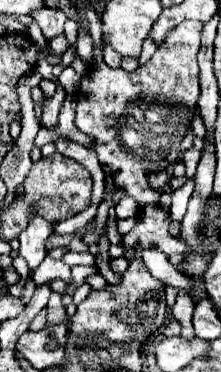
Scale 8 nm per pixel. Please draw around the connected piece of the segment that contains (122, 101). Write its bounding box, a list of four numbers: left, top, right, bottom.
[76,20,202,206]

